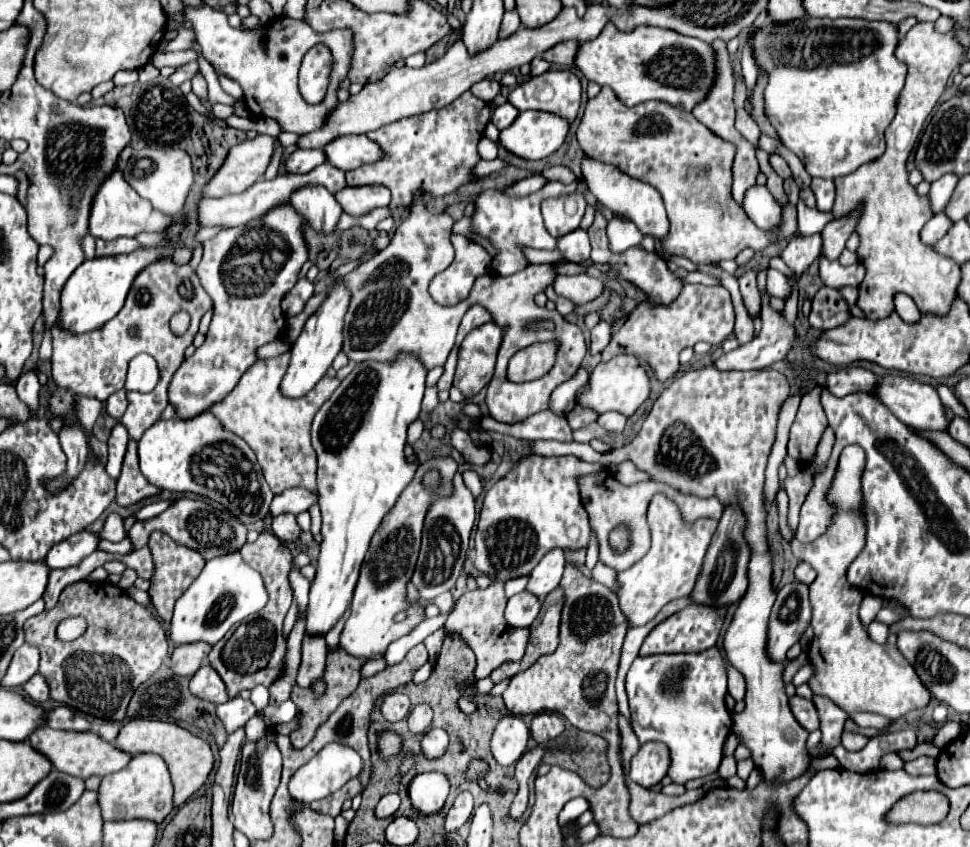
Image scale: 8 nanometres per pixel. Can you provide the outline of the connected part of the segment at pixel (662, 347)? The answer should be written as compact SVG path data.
M685 284L680 298L676 298L670 306L650 306L648 302L642 302L628 322L612 336L610 346L602 352L602 360L610 360L618 354L640 356L650 364L658 380L668 380L678 372L678 354L684 348L694 348L696 342L718 346L730 336L732 330L734 306L726 288L721 285Z

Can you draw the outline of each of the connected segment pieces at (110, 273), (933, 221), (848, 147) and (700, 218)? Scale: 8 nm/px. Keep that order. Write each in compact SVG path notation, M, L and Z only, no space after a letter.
M140 248L132 254L104 256L104 258L94 258L94 260L82 262L76 268L76 272L68 278L68 282L62 290L60 314L58 314L60 328L64 328L72 334L86 334L86 332L92 332L92 330L98 330L100 326L104 326L124 306L128 290L130 290L134 278L138 276L138 272L162 256L166 256L166 252L162 248Z
M940 212L940 214L932 216L932 218L926 222L924 230L920 232L920 240L922 240L926 246L932 246L936 240L940 240L940 238L948 232L950 226L952 226L952 222Z
M798 18L786 24L778 24L778 22L768 22L764 28L760 28L754 38L752 38L752 48L754 48L754 58L756 64L762 72L768 74L768 84L764 90L764 108L768 114L770 124L774 126L778 138L782 140L782 144L792 150L804 164L806 172L812 178L838 178L838 176L846 176L854 170L858 170L862 164L876 160L878 156L884 154L884 130L888 128L888 124L892 122L894 114L896 114L896 100L900 90L904 88L904 80L906 80L906 66L904 62L896 60L894 50L898 44L898 28L890 22L868 22L868 20L860 20L860 18Z
M604 86L596 98L590 98L586 112L578 126L578 142L582 150L596 160L618 166L628 176L654 186L666 206L670 232L660 246L660 256L684 256L694 264L710 264L720 260L734 260L744 248L764 250L768 248L768 234L764 234L756 224L744 214L744 210L732 198L732 158L736 146L716 138L702 122L696 122L686 110L676 110L668 102L644 102L640 106L628 108L616 100L614 90Z

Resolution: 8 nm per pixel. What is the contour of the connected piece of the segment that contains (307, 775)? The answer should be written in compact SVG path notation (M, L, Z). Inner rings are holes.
M328 744L310 762L306 762L302 768L298 768L298 772L288 782L288 790L296 800L314 802L314 800L326 798L326 796L334 794L336 790L340 790L348 780L356 778L356 774L360 774L360 770L364 770L364 762L352 748L340 746L340 744Z

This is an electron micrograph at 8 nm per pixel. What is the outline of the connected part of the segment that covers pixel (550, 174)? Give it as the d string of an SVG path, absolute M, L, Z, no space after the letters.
M560 164L546 168L542 174L544 174L546 178L552 178L552 180L558 180L558 182L564 182L564 184L570 184L570 182L576 180L576 176L572 174L572 170L566 168L566 166L560 166Z

